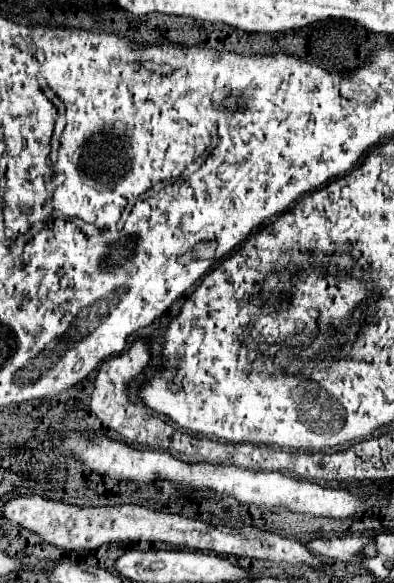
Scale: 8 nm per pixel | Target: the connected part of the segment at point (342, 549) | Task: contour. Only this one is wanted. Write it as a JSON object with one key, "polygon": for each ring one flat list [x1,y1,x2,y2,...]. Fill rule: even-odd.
{"polygon":[[344,536,344,538,316,538,308,542,308,550,326,560,350,560,354,554,364,552,366,556,374,556,374,540,366,536]]}

